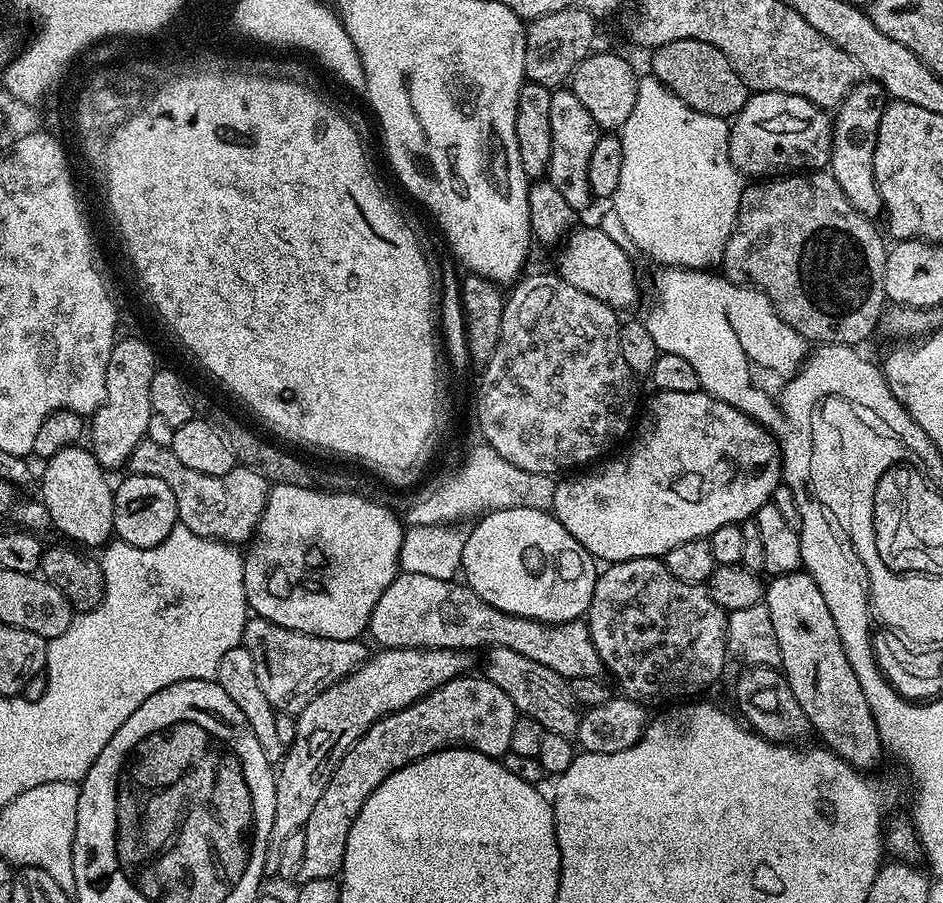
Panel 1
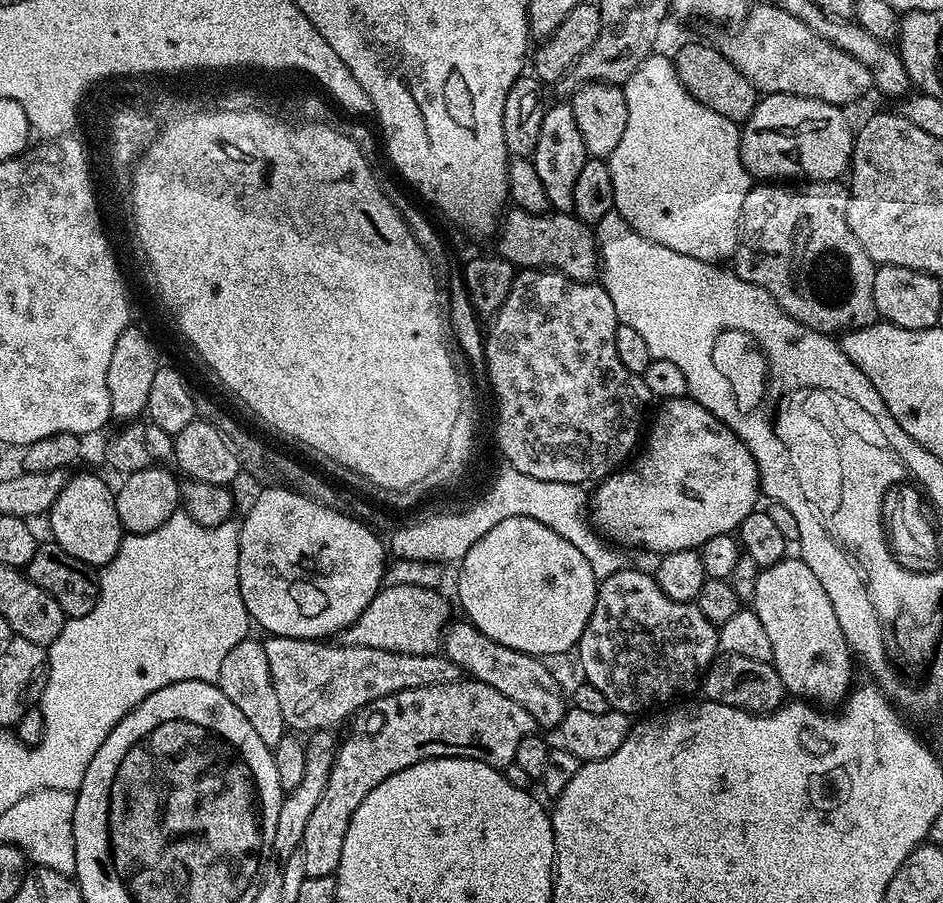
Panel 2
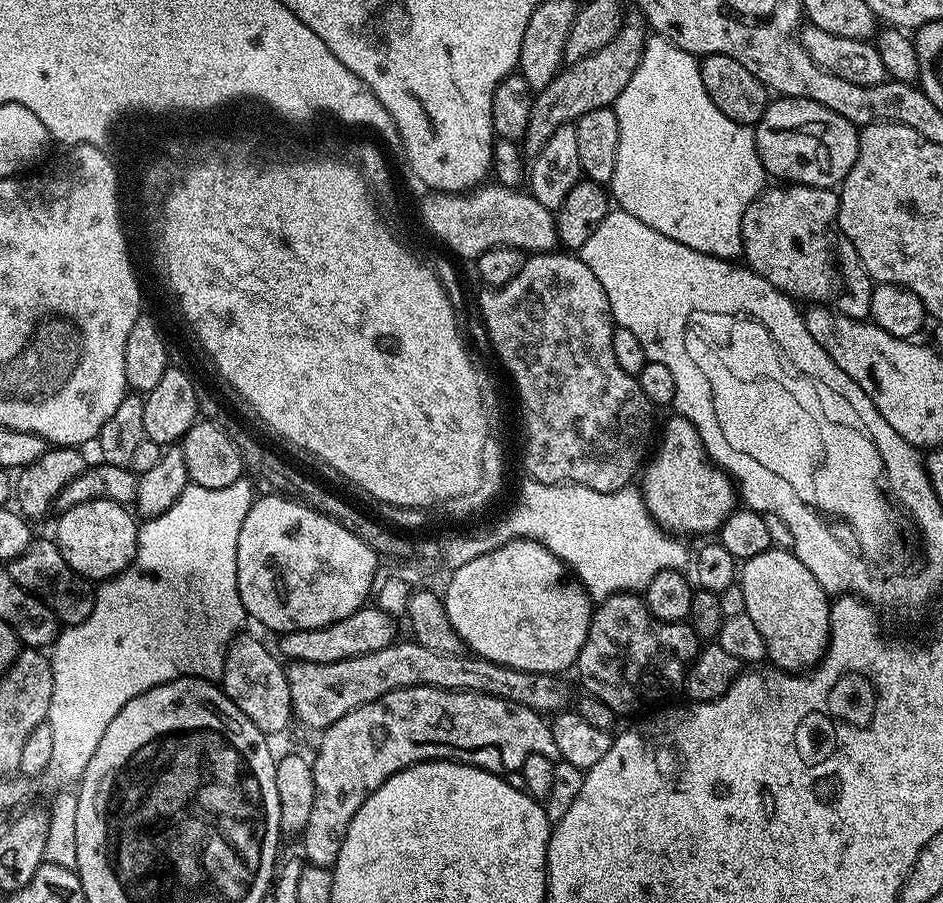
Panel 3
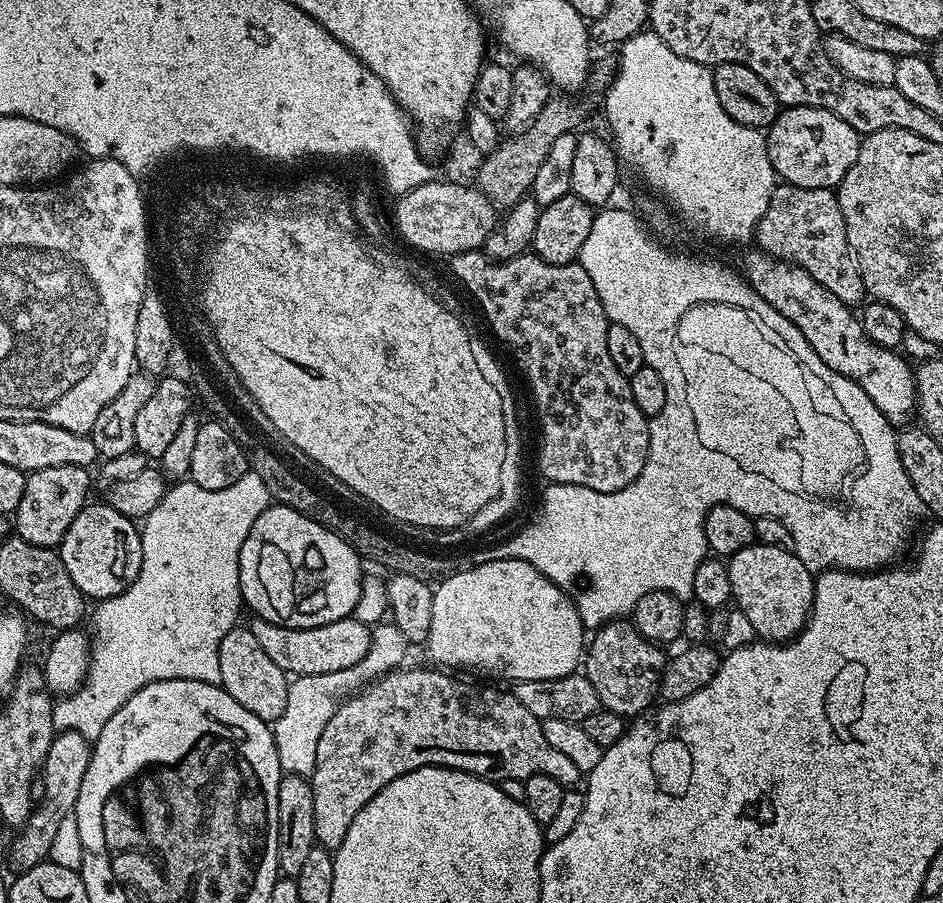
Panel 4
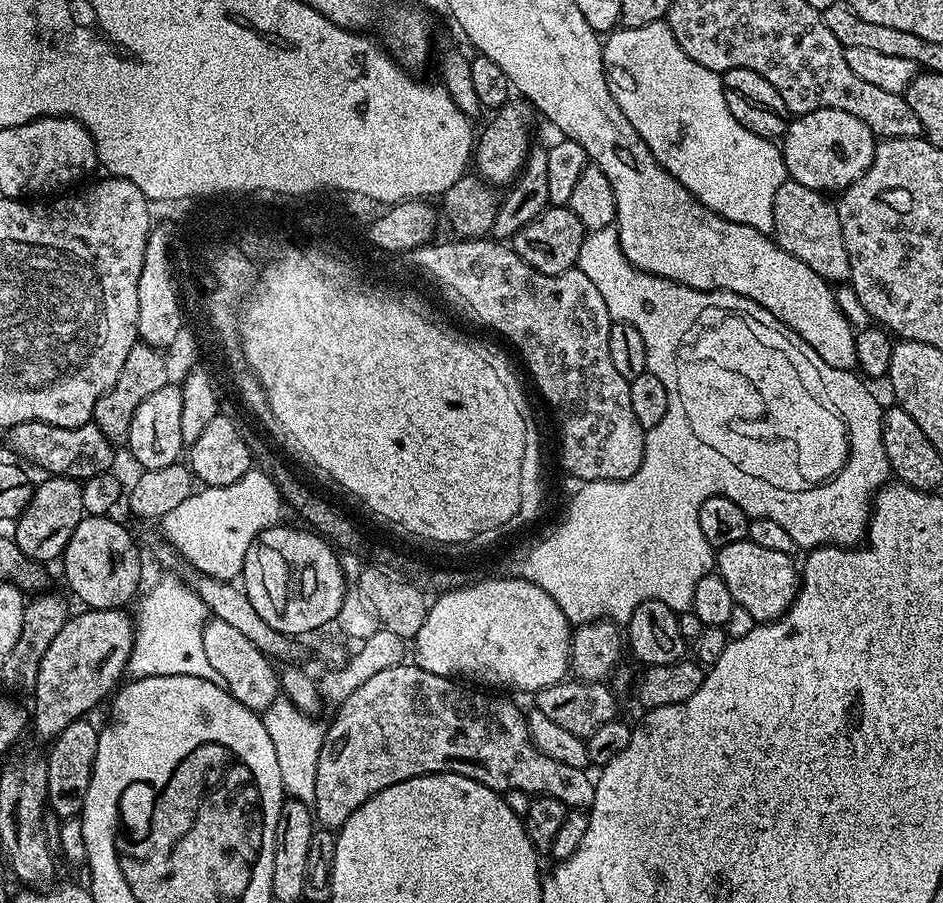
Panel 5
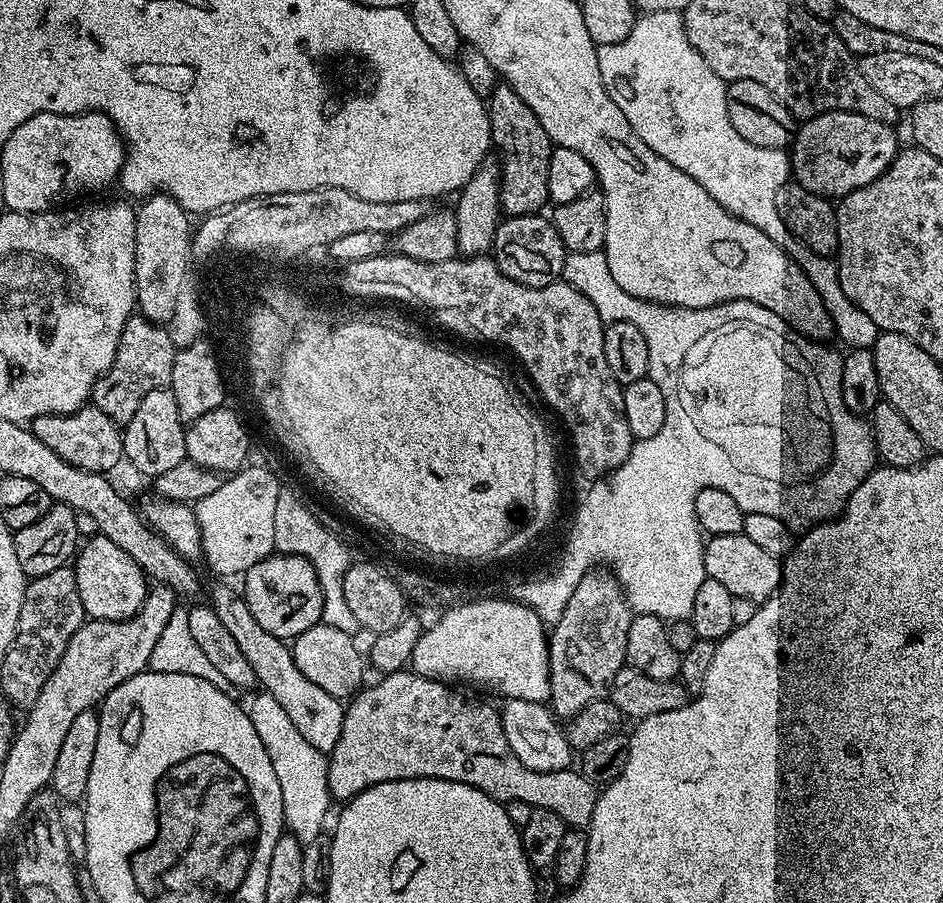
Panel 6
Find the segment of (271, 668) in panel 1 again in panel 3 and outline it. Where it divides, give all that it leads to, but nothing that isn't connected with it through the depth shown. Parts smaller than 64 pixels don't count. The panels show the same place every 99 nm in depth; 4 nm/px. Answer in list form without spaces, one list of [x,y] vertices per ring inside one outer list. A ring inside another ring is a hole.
[[[411,638],[402,640],[390,643],[382,650],[346,658],[342,662],[323,664],[298,660],[289,663],[286,671],[295,719],[301,720],[310,728],[323,730],[338,722],[338,718],[350,714],[350,710],[382,698],[382,694],[399,688],[412,688],[416,684],[455,692],[490,694],[494,698],[518,702],[541,714],[563,712],[573,703],[572,688],[559,675],[514,670],[510,666],[490,662],[475,654],[439,652],[430,650]]]

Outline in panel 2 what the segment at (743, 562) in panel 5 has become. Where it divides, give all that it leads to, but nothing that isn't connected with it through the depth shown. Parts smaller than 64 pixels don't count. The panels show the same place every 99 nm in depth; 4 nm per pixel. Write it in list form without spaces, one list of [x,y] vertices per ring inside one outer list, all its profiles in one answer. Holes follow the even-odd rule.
[[[785,558],[774,566],[762,568],[758,574],[758,586],[754,586],[754,598],[750,601],[750,607],[758,614],[766,635],[770,637],[770,662],[782,678],[785,693],[792,695],[793,692],[796,695],[793,697],[817,706],[839,705],[854,684],[854,653],[842,634],[842,626],[838,626],[838,614],[834,614],[834,605],[830,603],[826,589],[822,587],[822,582],[818,582],[814,570],[810,570],[810,566],[806,566],[806,562],[799,558]]]

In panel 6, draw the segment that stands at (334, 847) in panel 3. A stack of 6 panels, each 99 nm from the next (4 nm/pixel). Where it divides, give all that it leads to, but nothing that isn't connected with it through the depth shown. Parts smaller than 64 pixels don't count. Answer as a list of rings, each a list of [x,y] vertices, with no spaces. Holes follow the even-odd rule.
[[[411,670],[390,672],[381,675],[379,679],[377,684],[368,684],[363,690],[356,692],[344,709],[342,730],[335,736],[333,744],[336,745],[328,756],[328,795],[333,801],[350,801],[362,794],[362,790],[370,790],[370,786],[378,786],[382,782],[442,778],[474,786],[482,790],[482,794],[490,794],[490,798],[503,805],[509,802],[526,802],[532,809],[554,810],[554,814],[558,814],[558,818],[562,818],[569,829],[587,829],[594,814],[597,785],[591,784],[576,770],[539,772],[522,766],[514,750],[510,750],[510,742],[506,742],[497,709],[492,709],[490,705],[483,704],[472,696],[455,692],[452,689],[455,687],[449,686],[445,681],[431,680]]]

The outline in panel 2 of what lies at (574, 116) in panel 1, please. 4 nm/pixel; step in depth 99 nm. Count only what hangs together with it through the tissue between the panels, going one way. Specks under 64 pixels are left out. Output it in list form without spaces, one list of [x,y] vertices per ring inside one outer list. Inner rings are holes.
[[[571,103],[545,107],[542,130],[538,133],[538,146],[534,146],[530,159],[534,170],[538,170],[538,182],[542,182],[546,190],[549,205],[557,212],[571,213],[574,206],[574,184],[583,164],[589,159],[586,142],[582,142],[582,133],[578,130],[578,122],[574,122]]]

